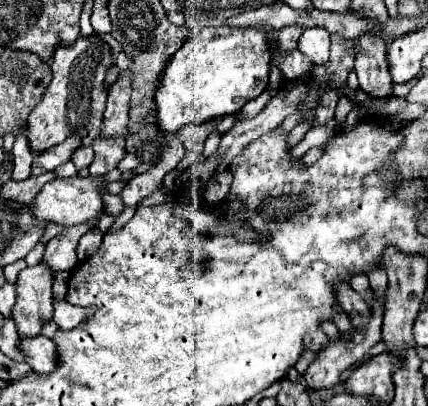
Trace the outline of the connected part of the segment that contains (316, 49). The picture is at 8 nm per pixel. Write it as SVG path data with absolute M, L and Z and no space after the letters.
M312 27L304 29L298 41L298 49L312 59L312 63L322 65L328 61L330 51L330 33L324 28Z

